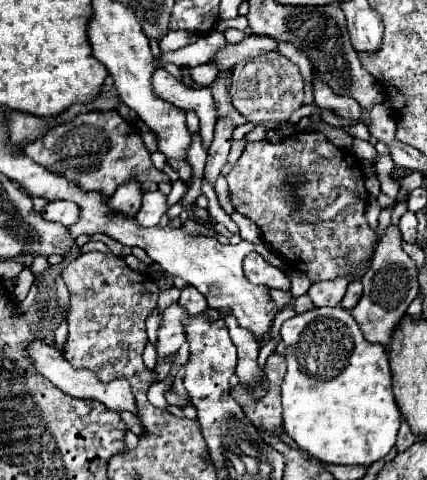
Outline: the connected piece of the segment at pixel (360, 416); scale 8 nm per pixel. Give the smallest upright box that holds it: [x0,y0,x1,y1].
[280,306,402,464]

